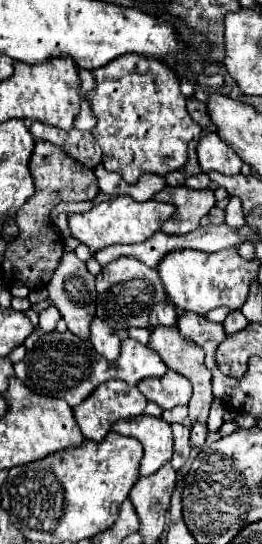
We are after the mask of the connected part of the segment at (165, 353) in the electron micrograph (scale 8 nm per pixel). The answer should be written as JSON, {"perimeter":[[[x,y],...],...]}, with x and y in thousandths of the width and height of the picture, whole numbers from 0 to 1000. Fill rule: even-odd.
{"perimeter":[[[599,599],[584,610],[576,610],[576,621],[569,621],[569,640],[592,643],[615,662],[630,665],[637,676],[698,688],[706,695],[729,699],[737,706],[737,735],[721,735],[721,768],[737,772],[737,783],[729,783],[729,824],[767,824],[782,816],[782,805],[790,805],[790,768],[798,768],[798,746],[813,739],[813,721],[805,721],[805,684],[782,676],[775,669],[775,643],[760,643],[752,636],[729,636],[706,621],[691,621],[691,614],[668,607],[668,599],[645,599],[645,603],[622,603],[622,599]]]}

